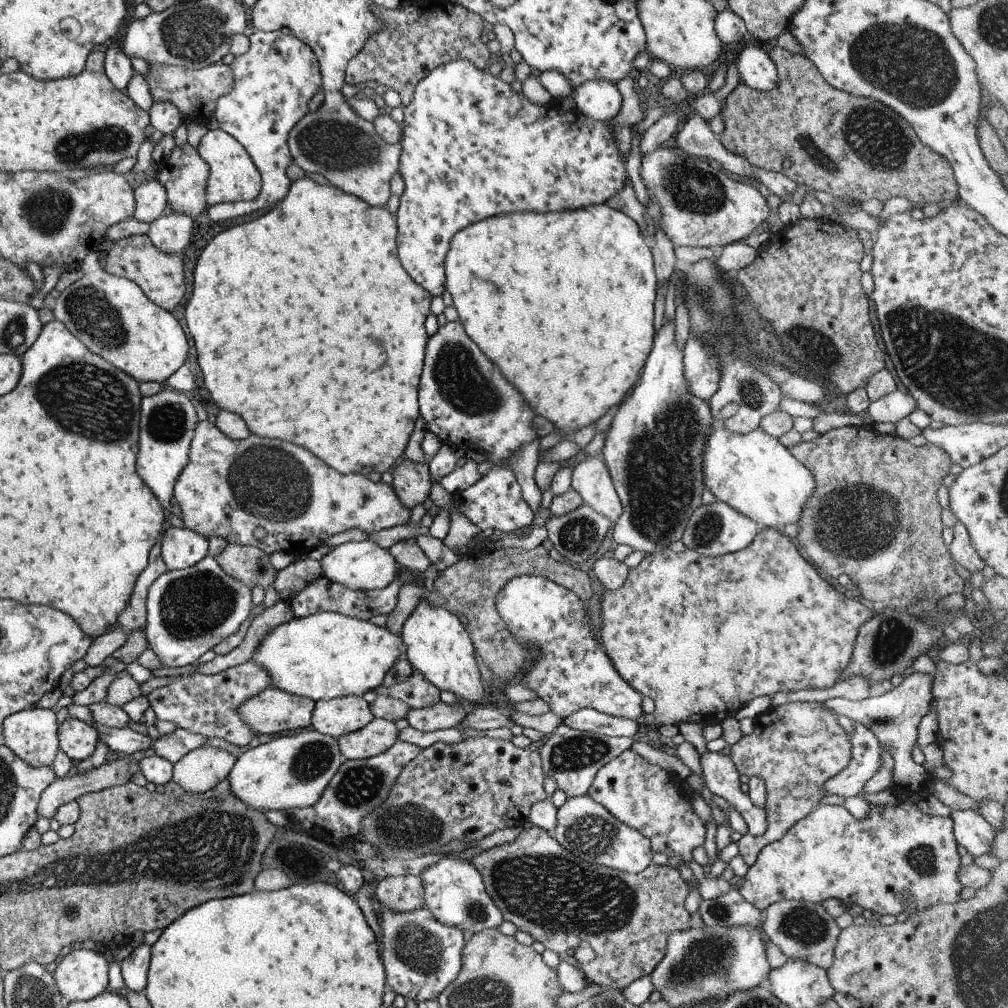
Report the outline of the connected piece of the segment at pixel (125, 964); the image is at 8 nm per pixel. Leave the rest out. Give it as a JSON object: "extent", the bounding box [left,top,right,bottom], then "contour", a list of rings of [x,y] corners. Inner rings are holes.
{"extent":[120,943,150,992],"contour":[[[140,943],[123,960],[120,960],[123,984],[131,992],[144,991],[150,962],[150,946]]]}

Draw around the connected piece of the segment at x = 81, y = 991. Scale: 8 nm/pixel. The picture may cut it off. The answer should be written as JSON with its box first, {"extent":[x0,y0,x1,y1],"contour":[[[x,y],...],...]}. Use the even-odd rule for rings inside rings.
{"extent":[52,948,109,1004],"contour":[[[78,948],[59,958],[57,963],[52,978],[64,1004],[90,1000],[107,990],[109,962],[103,954]]]}

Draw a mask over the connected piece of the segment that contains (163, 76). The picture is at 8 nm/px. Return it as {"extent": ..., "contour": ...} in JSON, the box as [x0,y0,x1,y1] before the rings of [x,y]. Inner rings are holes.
{"extent":[143,63,233,126],"contour":[[[215,63],[200,69],[186,69],[177,65],[148,64],[147,73],[143,76],[147,83],[152,104],[171,103],[187,124],[201,123],[205,126],[214,116],[216,100],[226,95],[233,86],[233,75],[229,65]]]}

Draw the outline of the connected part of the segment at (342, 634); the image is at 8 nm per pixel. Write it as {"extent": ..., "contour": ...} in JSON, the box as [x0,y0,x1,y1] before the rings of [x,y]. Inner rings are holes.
{"extent":[249,611,403,702],"contour":[[[321,611],[301,618],[293,617],[272,629],[267,629],[258,640],[249,661],[265,669],[267,687],[317,702],[347,695],[362,696],[368,690],[374,690],[383,682],[384,674],[391,668],[397,657],[403,654],[403,648],[400,634],[391,634],[385,627],[374,626],[368,621],[348,617],[338,612]]]}

